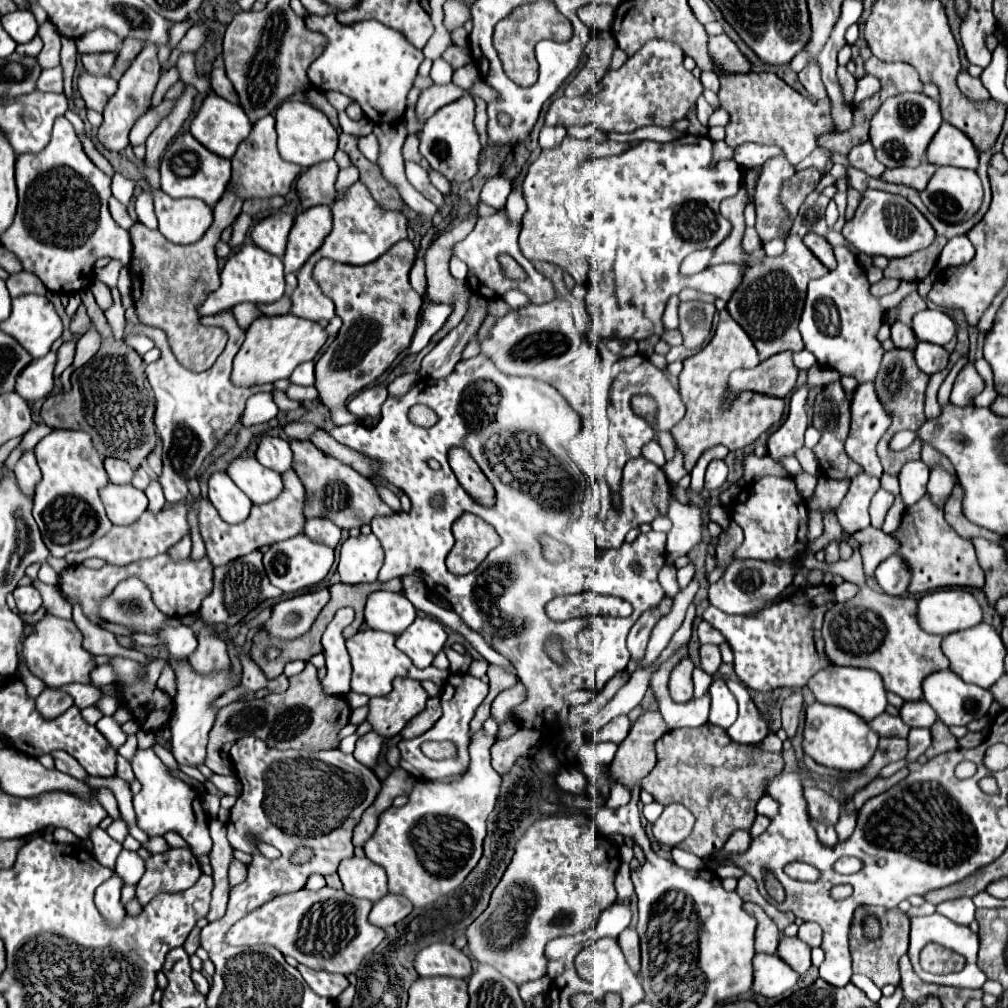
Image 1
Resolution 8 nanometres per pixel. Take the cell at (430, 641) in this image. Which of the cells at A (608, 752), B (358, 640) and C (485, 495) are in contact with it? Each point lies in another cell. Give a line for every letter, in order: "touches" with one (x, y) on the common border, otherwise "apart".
A: apart
B: touches (408, 656)
C: apart

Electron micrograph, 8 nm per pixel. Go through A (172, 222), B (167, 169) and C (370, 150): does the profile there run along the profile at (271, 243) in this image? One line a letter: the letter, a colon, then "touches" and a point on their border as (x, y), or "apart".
A: apart
B: apart
C: apart

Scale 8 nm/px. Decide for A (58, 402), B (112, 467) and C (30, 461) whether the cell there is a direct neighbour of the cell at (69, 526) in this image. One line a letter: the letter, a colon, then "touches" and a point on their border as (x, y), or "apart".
A: touches (86, 433)
B: touches (106, 470)
C: touches (40, 469)

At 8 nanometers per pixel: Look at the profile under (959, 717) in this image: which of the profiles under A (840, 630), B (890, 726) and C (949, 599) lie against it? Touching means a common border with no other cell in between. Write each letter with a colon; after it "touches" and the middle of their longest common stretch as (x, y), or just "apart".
A: touches (926, 677)
B: apart
C: apart

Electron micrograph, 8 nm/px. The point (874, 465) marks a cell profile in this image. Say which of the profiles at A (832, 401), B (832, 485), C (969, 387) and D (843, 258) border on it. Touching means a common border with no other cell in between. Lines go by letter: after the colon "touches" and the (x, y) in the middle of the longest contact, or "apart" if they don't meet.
A: touches (847, 437)
B: apart
C: apart
D: touches (865, 382)

